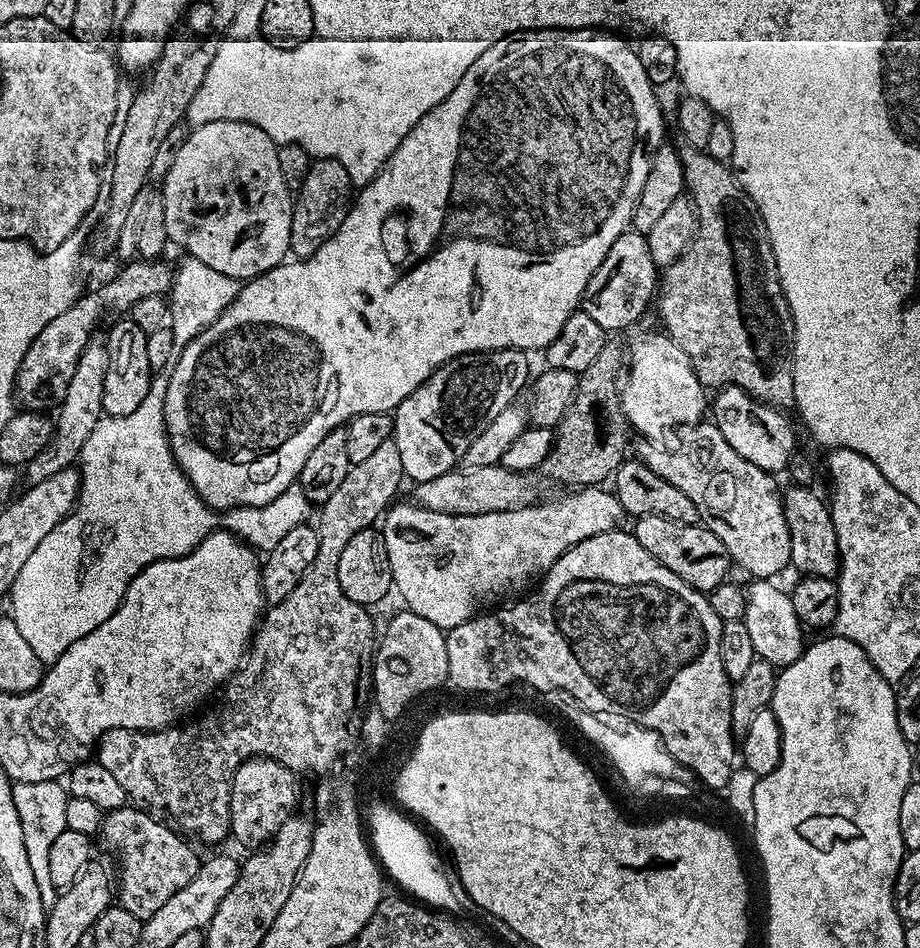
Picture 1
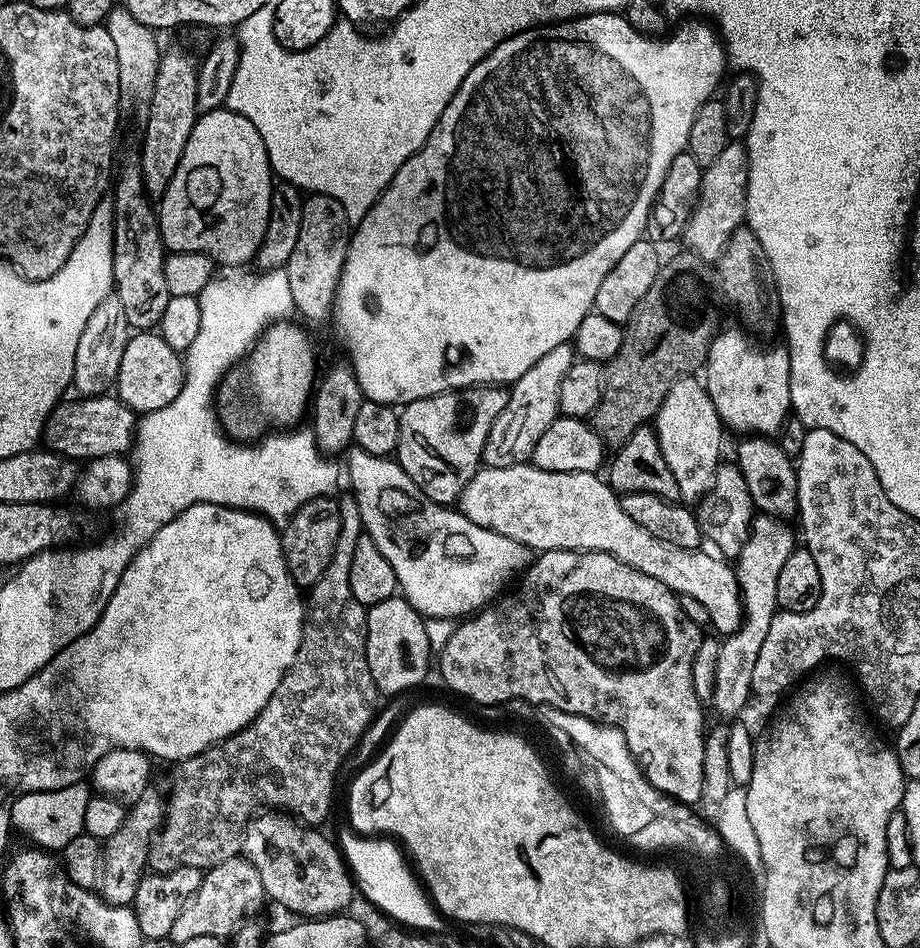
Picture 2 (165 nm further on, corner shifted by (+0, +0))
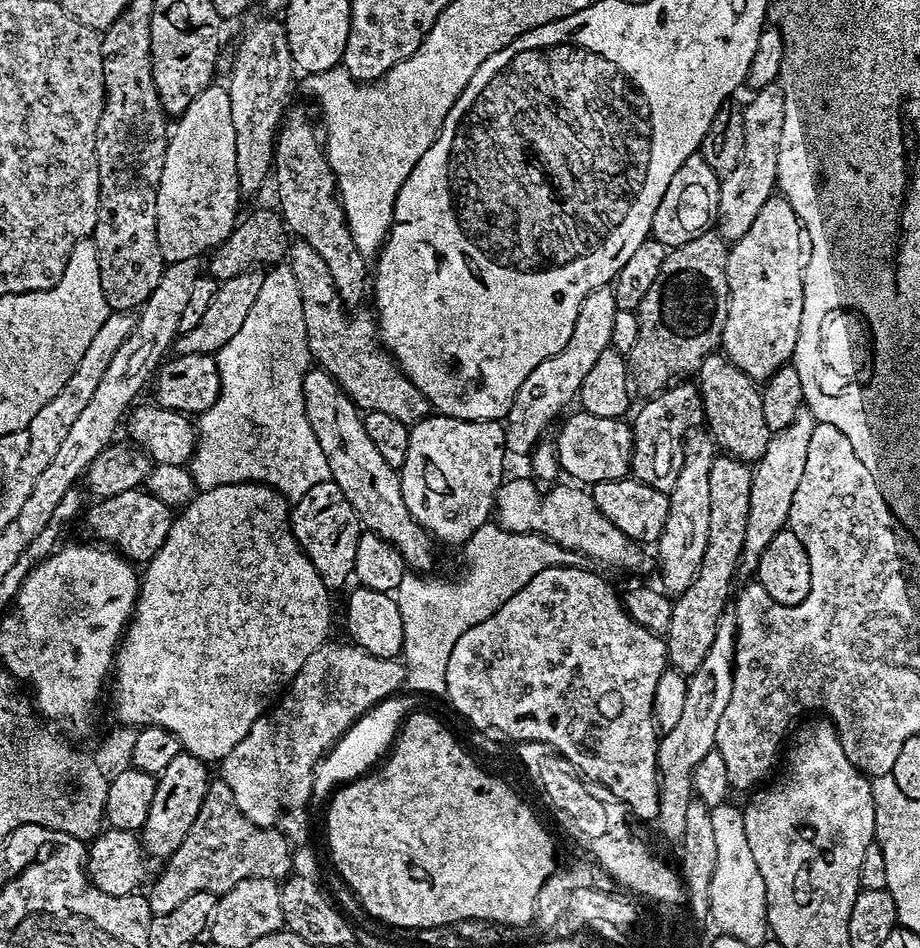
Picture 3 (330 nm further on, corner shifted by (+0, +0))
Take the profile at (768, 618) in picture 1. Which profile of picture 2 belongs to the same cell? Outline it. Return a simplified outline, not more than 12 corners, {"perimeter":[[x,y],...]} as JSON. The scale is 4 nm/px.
{"perimeter":[[481,466],[470,522],[537,553],[610,554],[744,618],[736,569],[638,526],[597,473]]}

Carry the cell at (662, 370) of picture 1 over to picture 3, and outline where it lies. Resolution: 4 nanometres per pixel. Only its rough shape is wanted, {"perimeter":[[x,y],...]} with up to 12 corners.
{"perimeter":[[707,430],[684,437],[682,474],[662,530],[663,587],[695,580],[710,538]]}

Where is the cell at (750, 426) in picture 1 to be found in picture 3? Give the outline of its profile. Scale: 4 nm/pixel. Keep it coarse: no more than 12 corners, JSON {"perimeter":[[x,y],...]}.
{"perimeter":[[773,194],[730,244],[722,351],[763,382],[798,352],[806,233]]}

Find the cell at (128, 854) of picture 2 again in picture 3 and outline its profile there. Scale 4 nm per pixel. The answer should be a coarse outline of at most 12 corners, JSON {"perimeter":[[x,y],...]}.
{"perimeter":[[182,750],[159,773],[142,842],[182,846],[208,796],[205,761]]}

